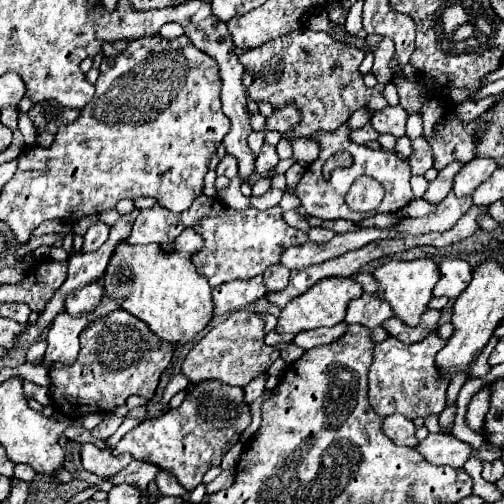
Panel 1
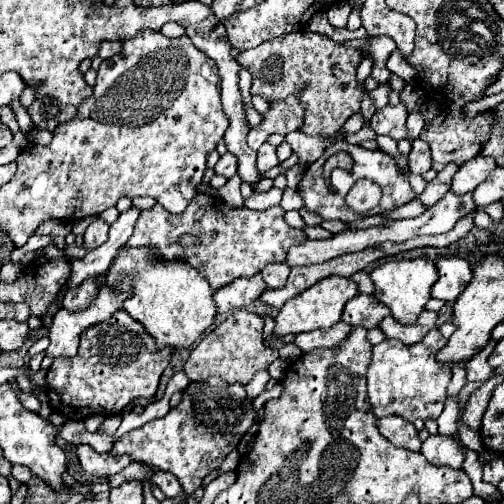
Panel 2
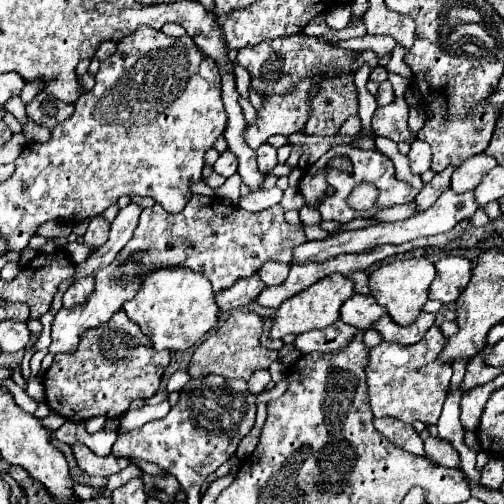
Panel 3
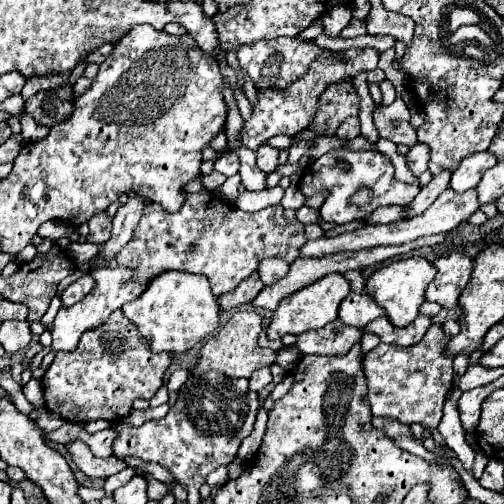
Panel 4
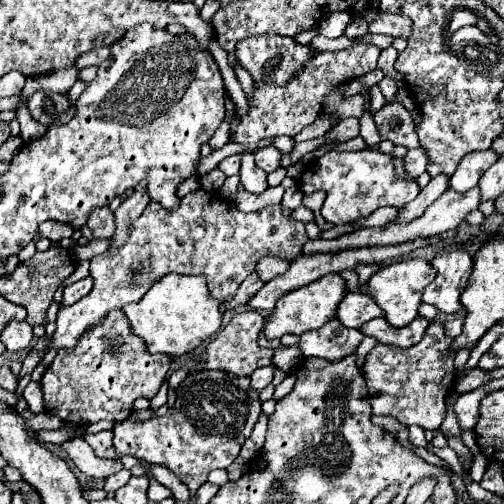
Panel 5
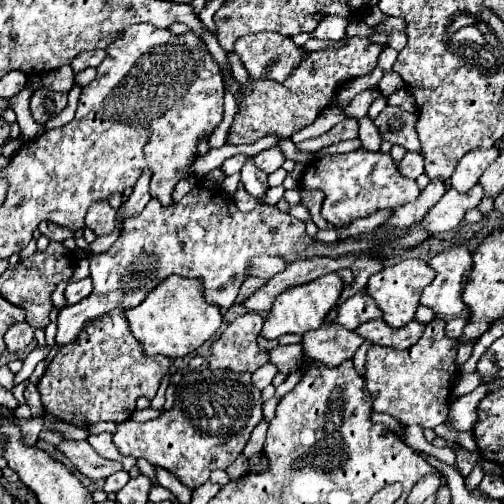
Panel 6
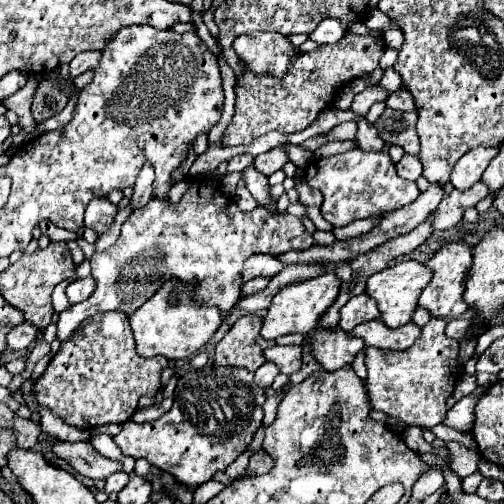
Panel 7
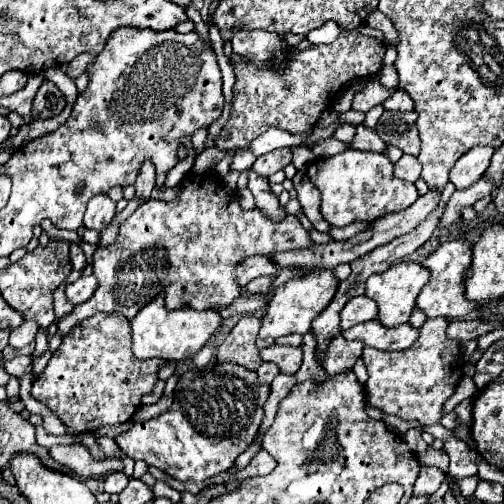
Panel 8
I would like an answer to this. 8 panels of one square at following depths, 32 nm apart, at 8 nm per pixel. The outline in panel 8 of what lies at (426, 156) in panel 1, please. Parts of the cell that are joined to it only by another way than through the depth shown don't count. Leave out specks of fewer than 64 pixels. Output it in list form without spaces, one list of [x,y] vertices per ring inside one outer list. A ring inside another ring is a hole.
[[[404,154],[396,164],[394,164],[394,176],[400,180],[416,182],[420,178],[420,164],[414,156]]]

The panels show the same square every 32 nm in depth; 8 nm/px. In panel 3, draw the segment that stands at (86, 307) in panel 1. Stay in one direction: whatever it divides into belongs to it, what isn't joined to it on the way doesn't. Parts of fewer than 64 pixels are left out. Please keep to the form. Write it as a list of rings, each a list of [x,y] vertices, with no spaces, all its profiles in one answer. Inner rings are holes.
[[[84,276],[80,280],[76,280],[66,292],[64,292],[64,308],[74,308],[76,304],[82,304],[88,294],[92,294],[94,288],[94,278],[92,276]]]

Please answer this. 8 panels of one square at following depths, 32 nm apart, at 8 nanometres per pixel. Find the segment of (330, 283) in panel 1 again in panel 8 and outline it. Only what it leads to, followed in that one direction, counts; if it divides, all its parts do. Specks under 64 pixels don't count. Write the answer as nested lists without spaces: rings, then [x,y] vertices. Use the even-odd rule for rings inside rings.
[[[332,270],[324,272],[314,272],[310,276],[296,276],[294,280],[290,278],[286,284],[278,286],[272,294],[272,300],[266,306],[266,314],[262,318],[262,328],[260,328],[260,338],[272,336],[286,336],[286,334],[306,334],[310,332],[310,322],[330,304],[338,288],[338,278],[334,276]]]

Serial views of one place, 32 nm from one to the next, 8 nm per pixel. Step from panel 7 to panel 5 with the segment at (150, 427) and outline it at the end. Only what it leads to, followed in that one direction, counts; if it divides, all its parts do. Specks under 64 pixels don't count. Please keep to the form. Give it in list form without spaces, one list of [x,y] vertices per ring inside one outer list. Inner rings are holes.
[[[206,370],[206,372],[190,372],[184,382],[176,388],[176,404],[160,418],[152,418],[146,422],[132,422],[124,420],[116,424],[114,428],[114,448],[120,456],[130,454],[140,460],[146,460],[150,464],[160,464],[172,470],[188,488],[190,494],[196,494],[196,490],[206,482],[210,470],[214,468],[226,468],[236,458],[244,444],[244,440],[250,436],[254,424],[258,422],[262,414],[262,402],[258,398],[258,390],[250,386],[248,376],[230,376],[222,370]]]

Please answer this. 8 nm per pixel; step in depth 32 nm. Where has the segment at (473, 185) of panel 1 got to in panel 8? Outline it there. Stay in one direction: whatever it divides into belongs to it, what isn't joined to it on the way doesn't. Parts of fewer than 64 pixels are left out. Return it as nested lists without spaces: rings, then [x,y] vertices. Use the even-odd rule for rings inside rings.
[[[476,146],[470,152],[466,152],[456,166],[450,172],[450,182],[458,188],[464,190],[470,184],[474,184],[480,176],[484,176],[484,172],[490,166],[490,158],[494,154],[492,146]]]

